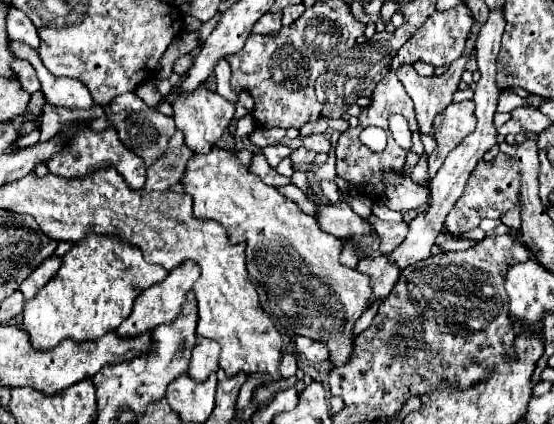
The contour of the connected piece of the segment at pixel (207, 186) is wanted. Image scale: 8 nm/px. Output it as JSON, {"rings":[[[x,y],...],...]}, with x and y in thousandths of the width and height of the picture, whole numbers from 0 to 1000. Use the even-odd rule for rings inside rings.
{"rings":[[[381,349],[377,363],[352,363],[338,387],[338,410],[330,415],[334,453],[348,462],[348,505],[356,514],[374,514],[395,524],[421,571],[442,571],[446,580],[446,642],[457,660],[464,660],[486,703],[486,726],[504,764],[522,788],[543,788],[561,802],[583,802],[594,821],[594,854],[601,863],[616,863],[630,854],[641,821],[637,769],[666,726],[670,670],[666,651],[652,646],[641,632],[626,632],[616,623],[612,604],[619,590],[619,571],[590,547],[572,538],[572,514],[547,505],[525,472],[507,462],[500,443],[471,429],[468,415],[453,410],[431,373],[403,349]]]}

